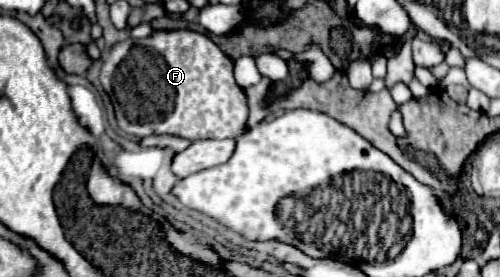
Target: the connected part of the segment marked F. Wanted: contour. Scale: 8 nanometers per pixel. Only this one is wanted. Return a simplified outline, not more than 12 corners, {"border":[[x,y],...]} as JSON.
{"border":[[203,33],[117,43],[99,81],[131,135],[237,139],[247,97]]}

